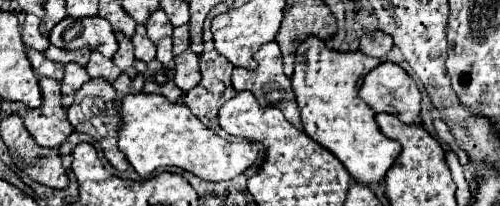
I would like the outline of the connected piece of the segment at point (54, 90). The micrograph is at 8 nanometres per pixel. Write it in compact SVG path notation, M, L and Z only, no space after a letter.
M40 77L40 91L42 105L28 109L24 125L40 147L60 147L60 143L64 143L64 139L74 131L66 117L66 109L60 105L60 83Z

